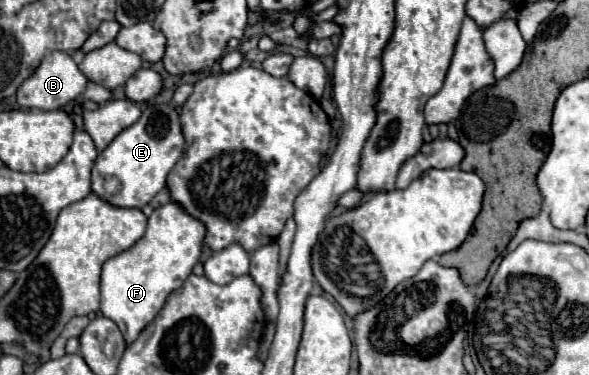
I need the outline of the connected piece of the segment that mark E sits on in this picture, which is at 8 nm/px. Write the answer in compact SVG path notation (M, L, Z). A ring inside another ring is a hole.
M166 103L148 105L142 117L124 129L96 159L92 169L92 193L114 207L142 209L166 185L166 175L184 151L178 111Z

